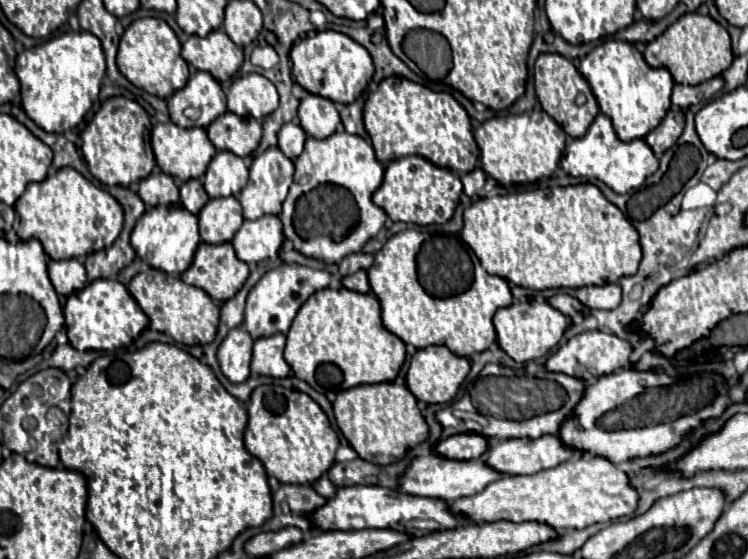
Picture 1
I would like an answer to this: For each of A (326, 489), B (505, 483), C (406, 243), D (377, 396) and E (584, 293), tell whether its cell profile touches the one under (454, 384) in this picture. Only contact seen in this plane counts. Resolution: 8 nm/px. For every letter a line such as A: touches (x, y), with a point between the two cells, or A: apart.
A: apart
B: apart
C: touches (447, 348)
D: touches (411, 391)
E: apart

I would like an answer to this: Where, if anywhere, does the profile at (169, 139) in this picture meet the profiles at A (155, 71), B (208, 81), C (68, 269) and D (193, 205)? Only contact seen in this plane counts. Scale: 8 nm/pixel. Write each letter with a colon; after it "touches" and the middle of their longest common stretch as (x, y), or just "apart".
A: apart
B: touches (187, 128)
C: apart
D: touches (189, 179)

